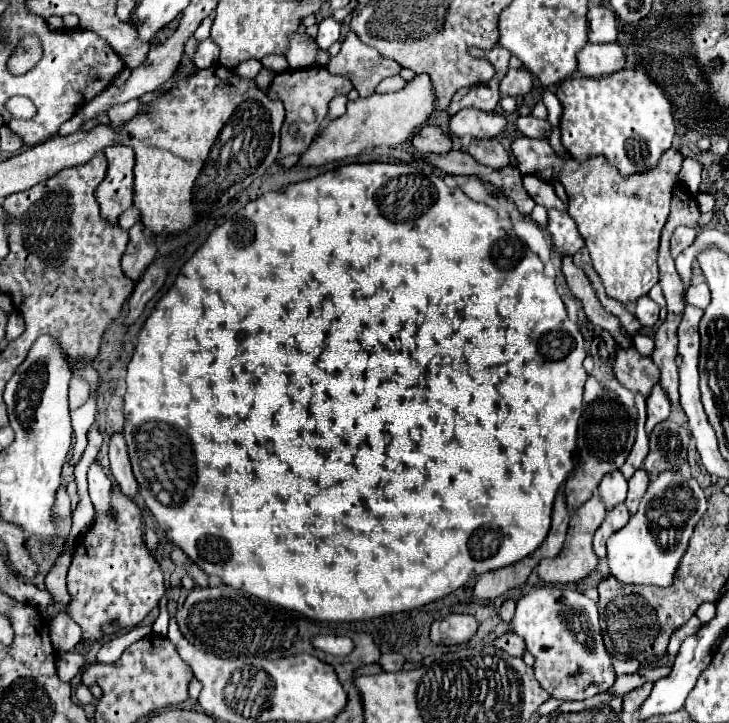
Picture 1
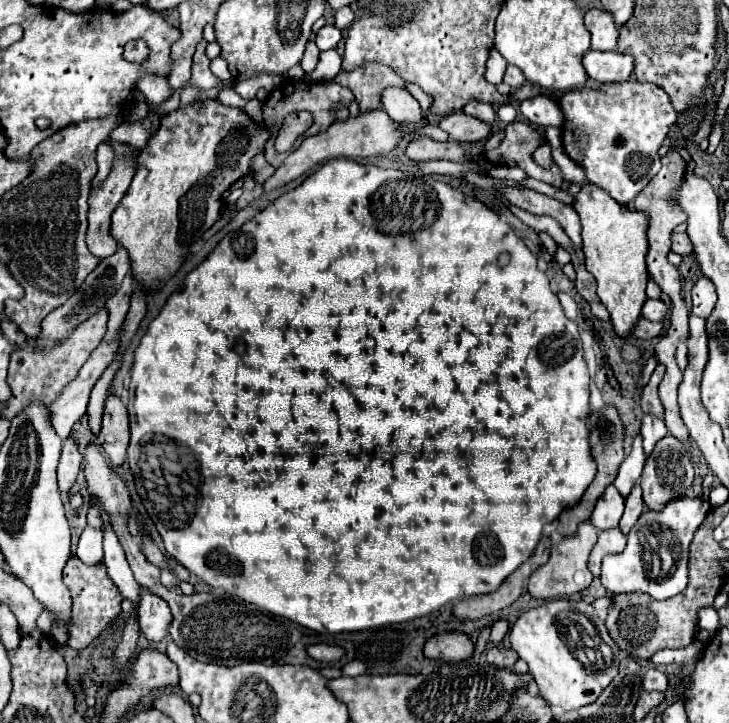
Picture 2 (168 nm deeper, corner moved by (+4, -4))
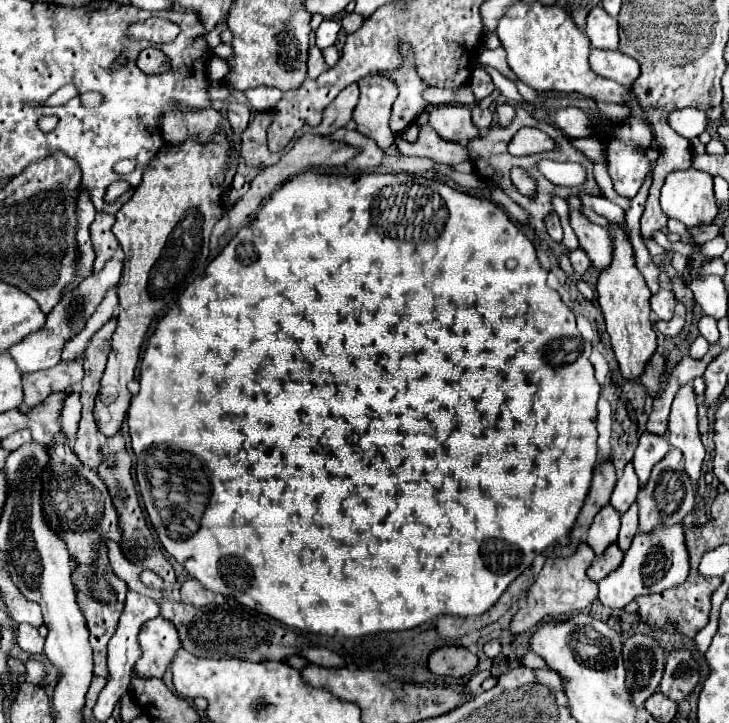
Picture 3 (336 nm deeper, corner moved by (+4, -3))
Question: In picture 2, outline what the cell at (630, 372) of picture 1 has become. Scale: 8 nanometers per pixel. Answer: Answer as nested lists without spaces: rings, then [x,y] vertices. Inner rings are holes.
[[[657,364],[657,368],[651,374],[649,384],[641,392],[641,410],[645,414],[655,414],[655,416],[661,416],[661,418],[663,418],[663,406],[661,406],[659,396],[657,396],[657,386],[659,386],[663,374],[665,374],[665,366]]]

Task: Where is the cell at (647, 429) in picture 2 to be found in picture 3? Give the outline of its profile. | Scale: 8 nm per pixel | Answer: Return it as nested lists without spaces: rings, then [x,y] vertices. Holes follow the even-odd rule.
[[[645,431],[639,439],[639,445],[635,449],[635,457],[633,457],[633,467],[635,467],[635,473],[639,477],[639,483],[641,487],[645,487],[649,475],[651,475],[651,469],[653,465],[657,465],[669,451],[669,441],[659,437],[659,435],[653,435],[649,431]]]

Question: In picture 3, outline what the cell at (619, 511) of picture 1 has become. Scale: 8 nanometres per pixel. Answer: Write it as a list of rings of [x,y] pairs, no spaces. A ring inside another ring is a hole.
[[[611,545],[611,547],[587,569],[587,575],[589,575],[591,581],[597,583],[597,581],[601,581],[605,575],[613,573],[613,571],[621,565],[621,561],[623,561],[623,555],[621,555],[619,547],[617,547],[617,545]]]

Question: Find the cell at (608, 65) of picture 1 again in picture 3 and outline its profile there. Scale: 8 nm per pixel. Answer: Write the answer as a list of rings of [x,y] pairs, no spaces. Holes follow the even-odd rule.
[[[593,49],[589,63],[597,75],[617,83],[633,83],[639,77],[639,63],[621,51]]]

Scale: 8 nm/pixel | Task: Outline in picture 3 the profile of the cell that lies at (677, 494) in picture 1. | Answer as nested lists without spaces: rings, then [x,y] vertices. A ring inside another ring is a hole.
[[[683,523],[657,527],[653,533],[637,533],[623,563],[611,575],[599,581],[599,601],[611,609],[623,609],[639,595],[651,595],[683,583],[689,575],[689,555],[683,539]]]

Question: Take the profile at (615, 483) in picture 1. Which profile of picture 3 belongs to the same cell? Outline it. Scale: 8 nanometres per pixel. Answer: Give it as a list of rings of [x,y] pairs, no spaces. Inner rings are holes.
[[[605,505],[595,517],[591,529],[587,531],[585,543],[595,551],[595,555],[603,555],[609,545],[617,541],[619,533],[619,515],[611,505]]]

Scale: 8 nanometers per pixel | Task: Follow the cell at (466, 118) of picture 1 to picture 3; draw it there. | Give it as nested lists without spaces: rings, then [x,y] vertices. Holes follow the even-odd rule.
[[[443,105],[443,107],[431,109],[429,125],[445,141],[467,143],[479,135],[479,129],[471,121],[471,109],[463,105]]]

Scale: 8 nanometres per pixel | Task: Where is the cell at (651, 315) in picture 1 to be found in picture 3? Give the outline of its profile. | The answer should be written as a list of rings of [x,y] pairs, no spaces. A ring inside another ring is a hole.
[[[661,289],[659,293],[655,293],[651,297],[651,311],[657,319],[663,319],[663,321],[669,321],[673,317],[673,311],[675,311],[675,295],[673,291],[665,291]]]

